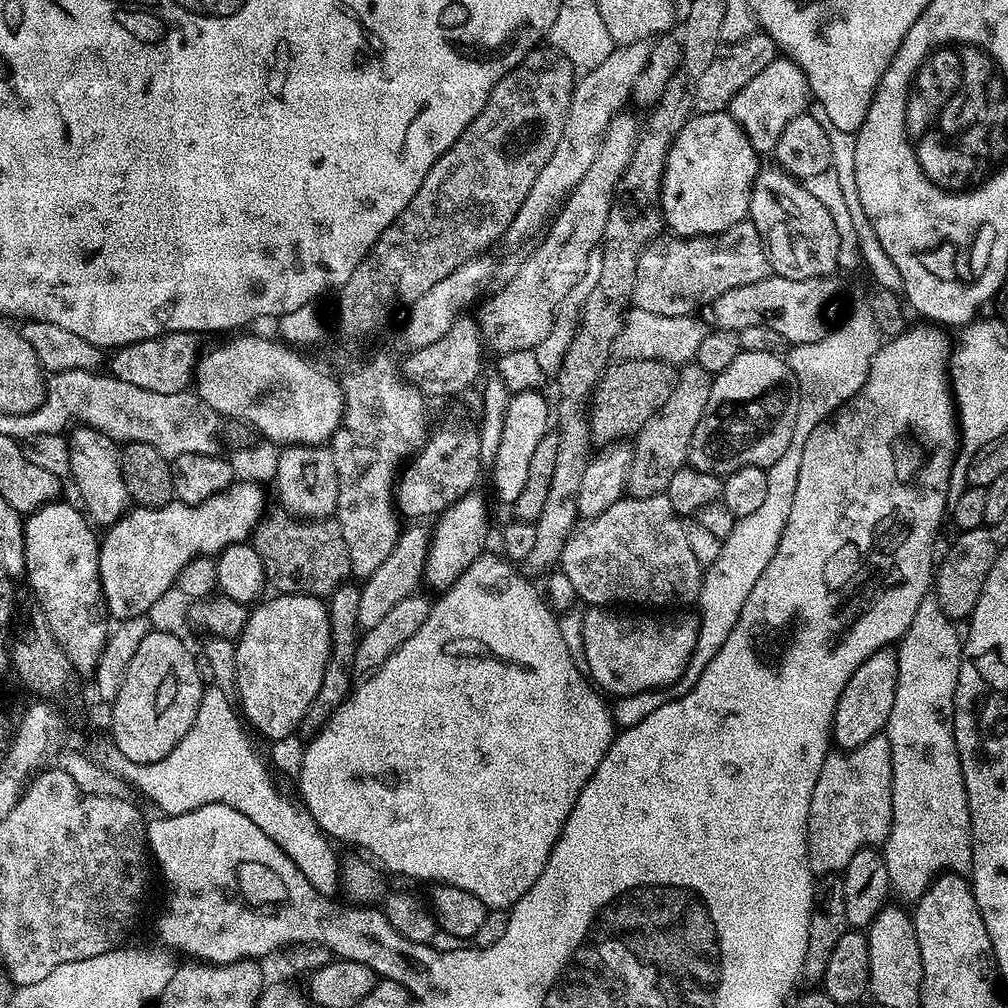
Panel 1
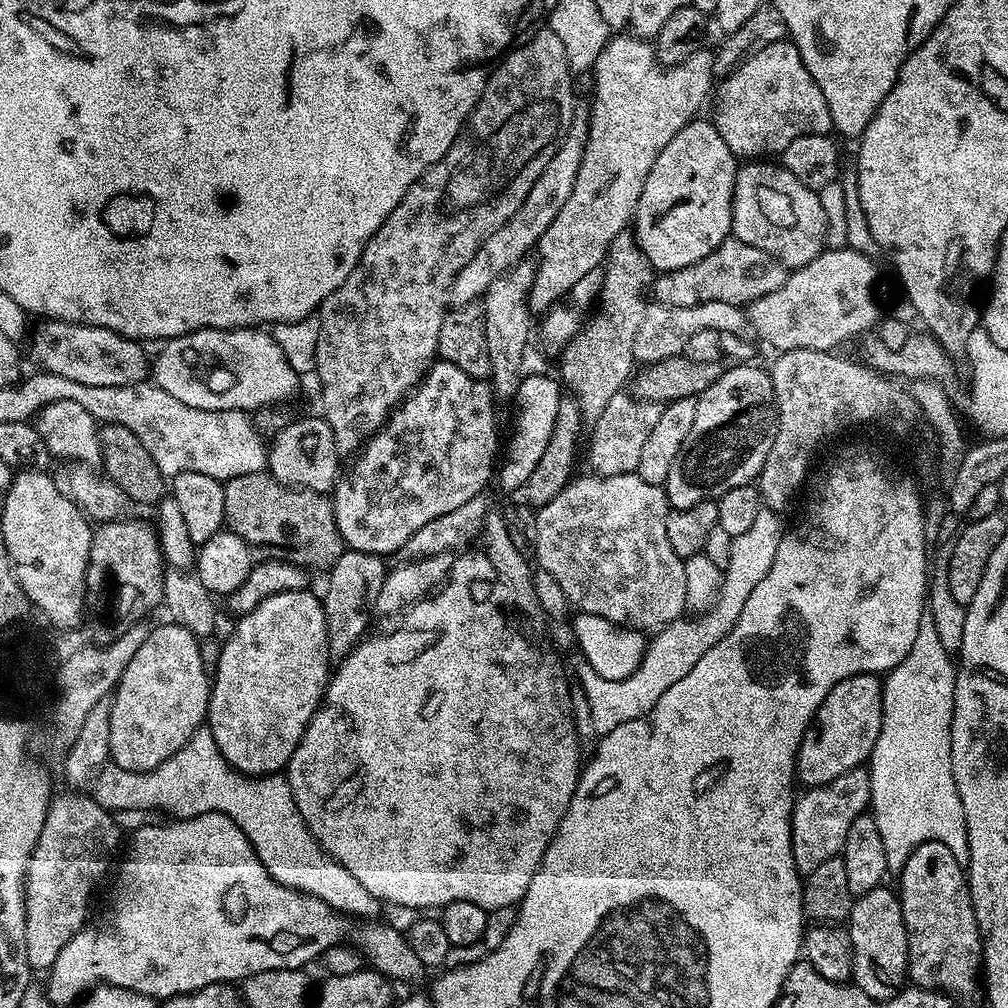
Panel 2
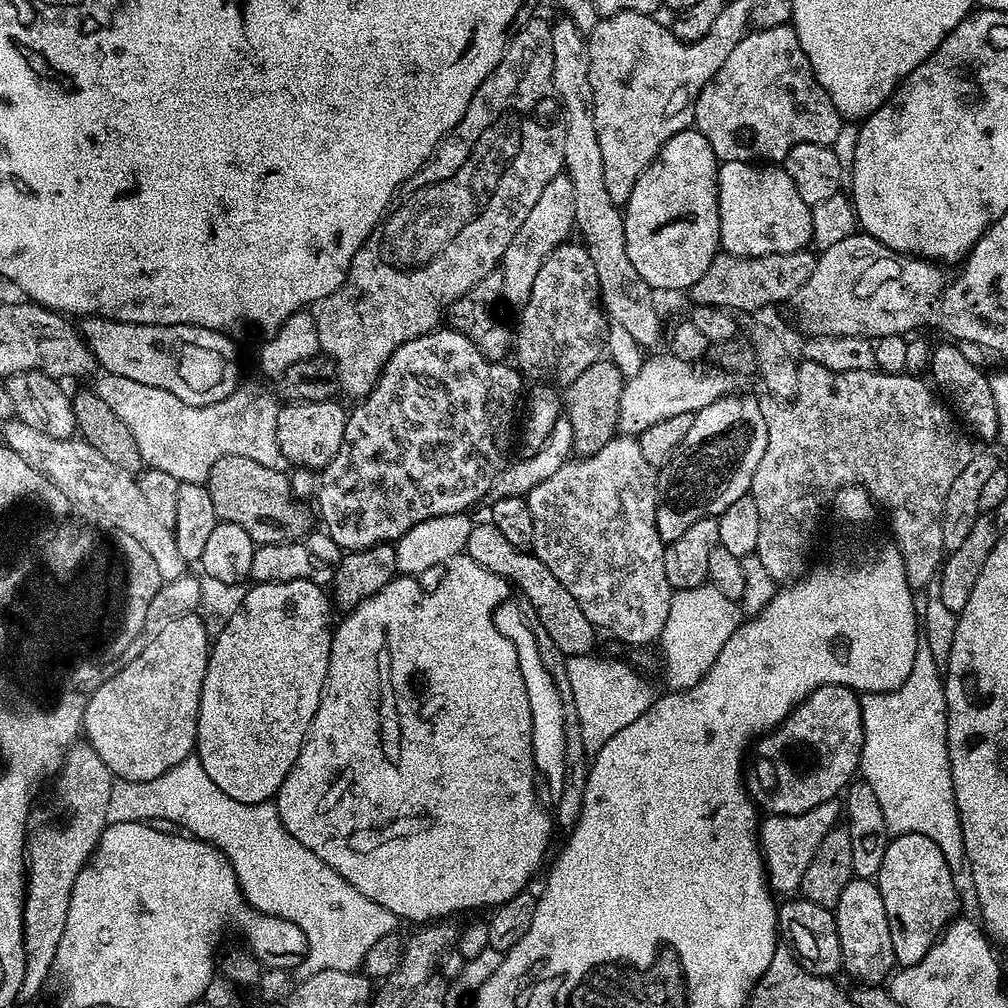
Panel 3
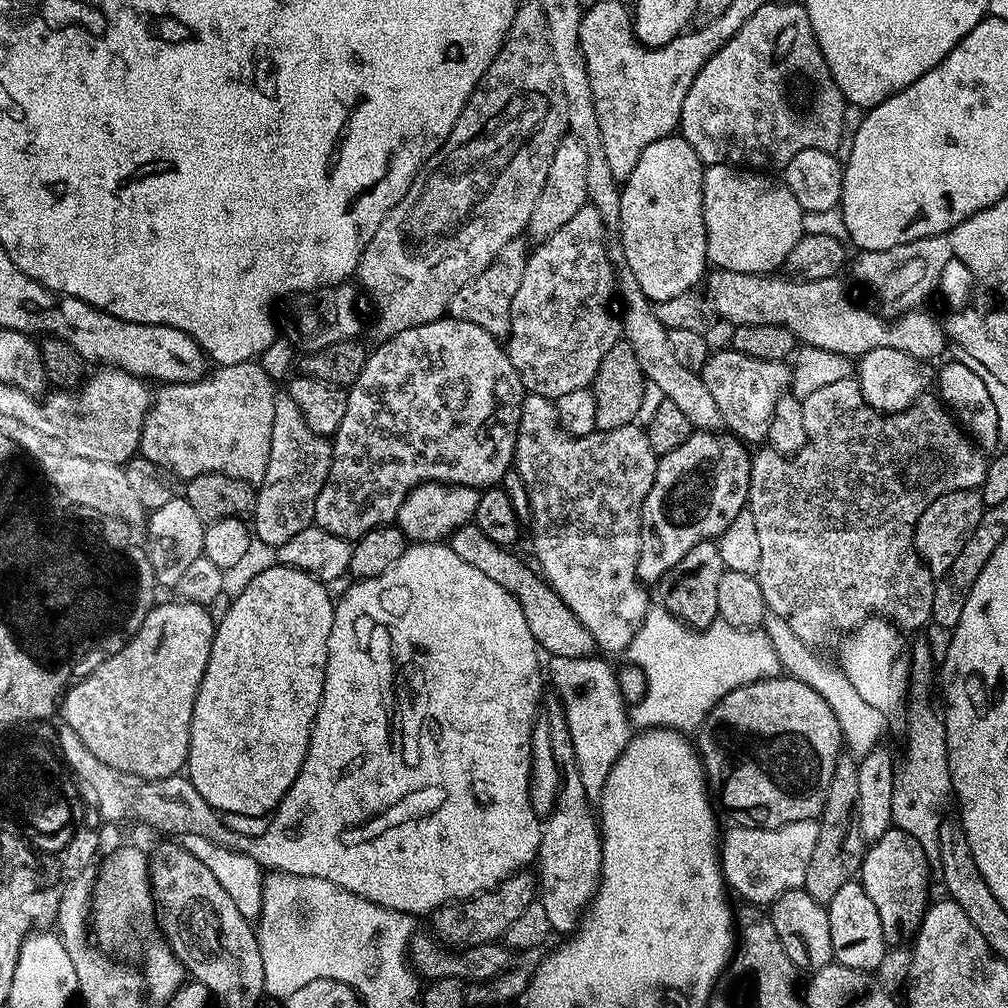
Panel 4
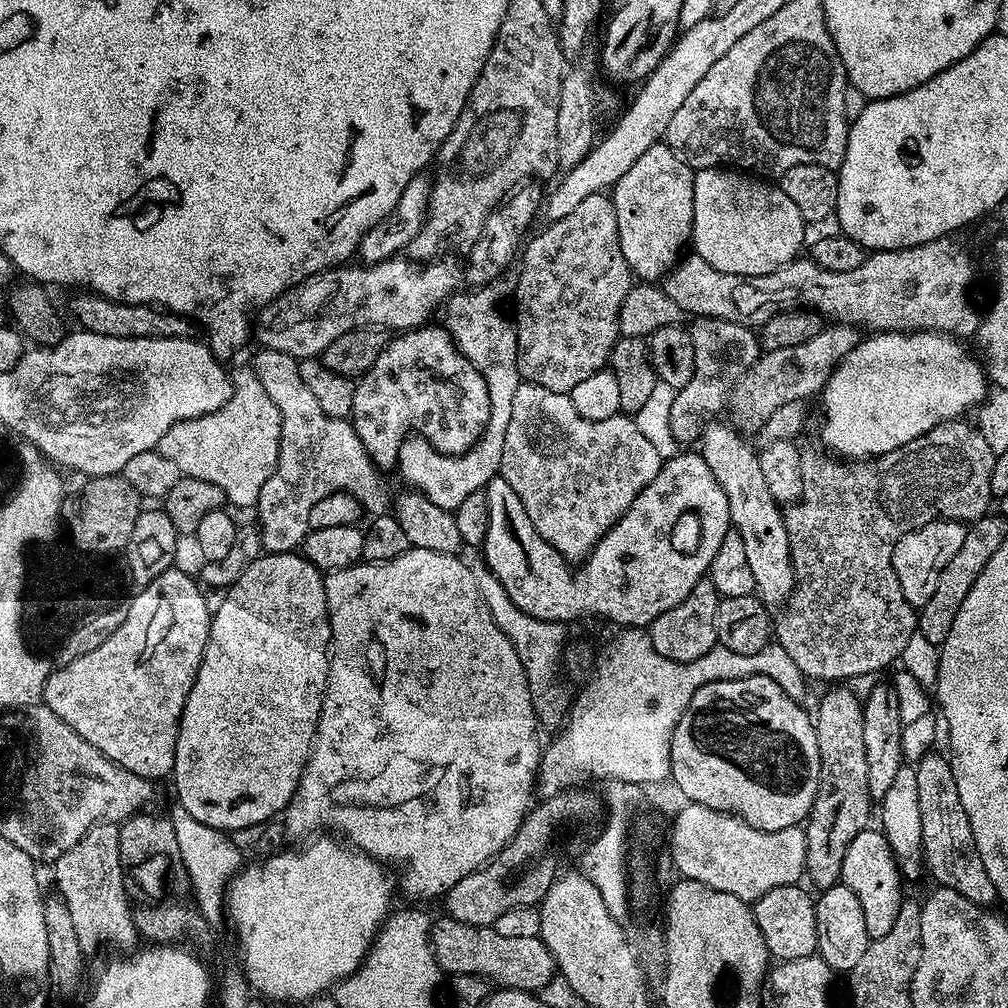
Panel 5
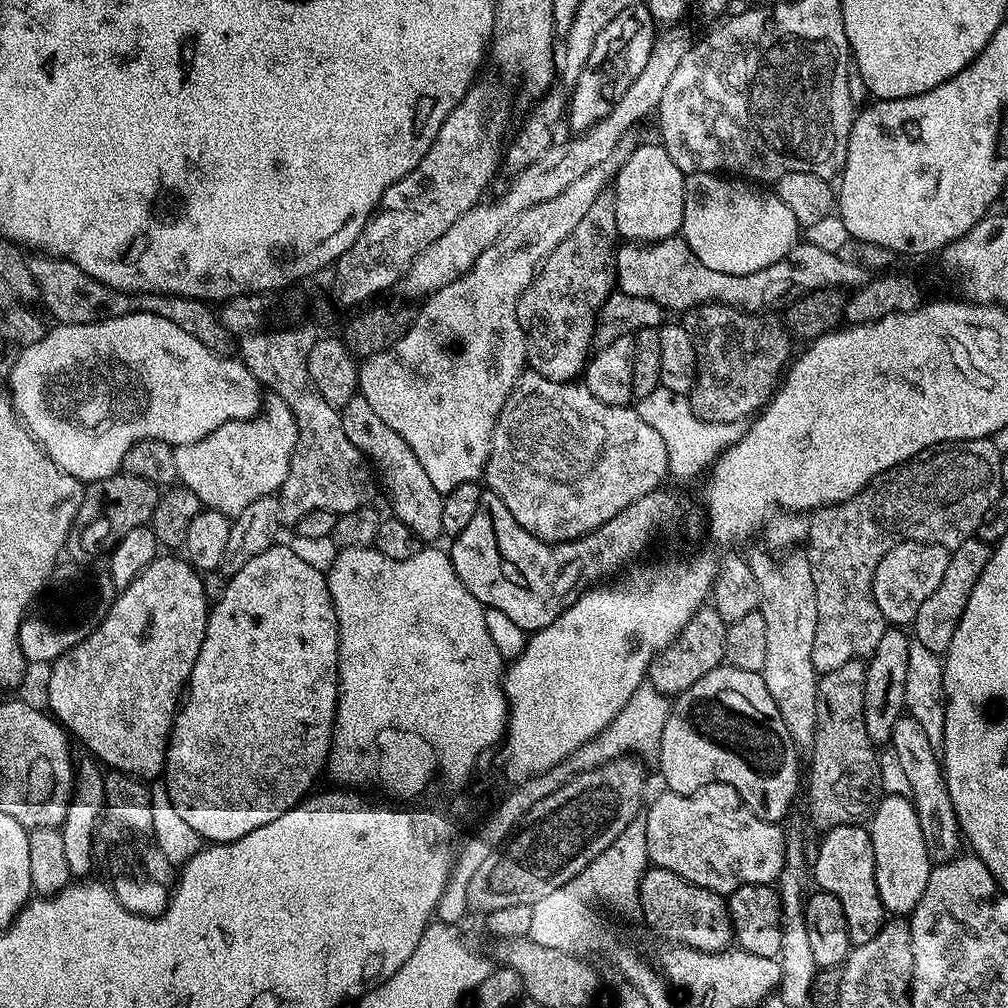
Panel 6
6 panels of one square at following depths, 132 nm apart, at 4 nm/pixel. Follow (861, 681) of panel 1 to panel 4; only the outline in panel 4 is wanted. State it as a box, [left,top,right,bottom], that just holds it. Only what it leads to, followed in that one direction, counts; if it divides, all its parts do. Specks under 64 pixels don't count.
[694,674,842,828]

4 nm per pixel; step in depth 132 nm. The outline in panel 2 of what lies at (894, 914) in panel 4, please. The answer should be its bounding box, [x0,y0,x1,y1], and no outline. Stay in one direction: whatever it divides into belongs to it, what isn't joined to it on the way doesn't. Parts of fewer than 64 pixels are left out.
[898,842,984,998]

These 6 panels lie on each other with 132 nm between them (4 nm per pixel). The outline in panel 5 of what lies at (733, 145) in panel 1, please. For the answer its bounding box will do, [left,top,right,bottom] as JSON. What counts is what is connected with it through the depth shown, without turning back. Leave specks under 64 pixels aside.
[610,142,694,282]

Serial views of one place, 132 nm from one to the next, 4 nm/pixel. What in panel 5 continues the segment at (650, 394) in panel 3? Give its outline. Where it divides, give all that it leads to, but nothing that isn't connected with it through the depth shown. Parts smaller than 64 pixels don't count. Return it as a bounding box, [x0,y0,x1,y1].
[731,322,861,433]

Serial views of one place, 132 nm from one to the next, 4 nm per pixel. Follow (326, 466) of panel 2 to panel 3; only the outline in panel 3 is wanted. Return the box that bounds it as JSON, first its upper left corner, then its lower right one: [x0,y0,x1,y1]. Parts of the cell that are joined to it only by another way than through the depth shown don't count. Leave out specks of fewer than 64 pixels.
[278,399,348,470]

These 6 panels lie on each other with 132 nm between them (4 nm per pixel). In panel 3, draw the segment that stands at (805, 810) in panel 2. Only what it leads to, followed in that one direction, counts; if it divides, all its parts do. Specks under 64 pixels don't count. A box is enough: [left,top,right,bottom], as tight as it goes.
[758,799,842,894]

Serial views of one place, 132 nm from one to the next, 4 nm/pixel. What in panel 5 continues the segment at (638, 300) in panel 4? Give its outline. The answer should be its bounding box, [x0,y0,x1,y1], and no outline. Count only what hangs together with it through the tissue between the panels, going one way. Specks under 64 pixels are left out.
[698,422,796,610]

